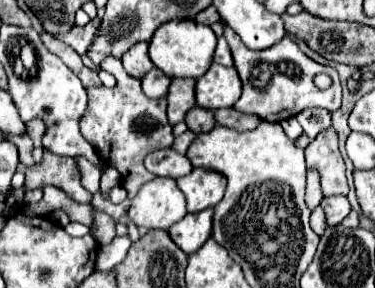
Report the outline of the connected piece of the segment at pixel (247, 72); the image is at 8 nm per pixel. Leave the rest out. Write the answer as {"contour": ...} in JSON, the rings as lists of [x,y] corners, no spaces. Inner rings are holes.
{"contour":[[[225,27],[225,39],[231,47],[235,69],[243,83],[243,93],[239,101],[233,105],[237,111],[253,113],[265,121],[275,123],[275,117],[279,115],[295,117],[307,107],[323,107],[331,113],[341,107],[341,83],[339,83],[339,73],[335,71],[335,67],[315,63],[287,35],[279,43],[275,43],[275,47],[269,47],[263,51],[251,51],[249,47],[245,47],[239,35],[231,27]],[[317,73],[327,73],[333,77],[333,85],[327,91],[319,91],[313,85],[313,77]]]}

